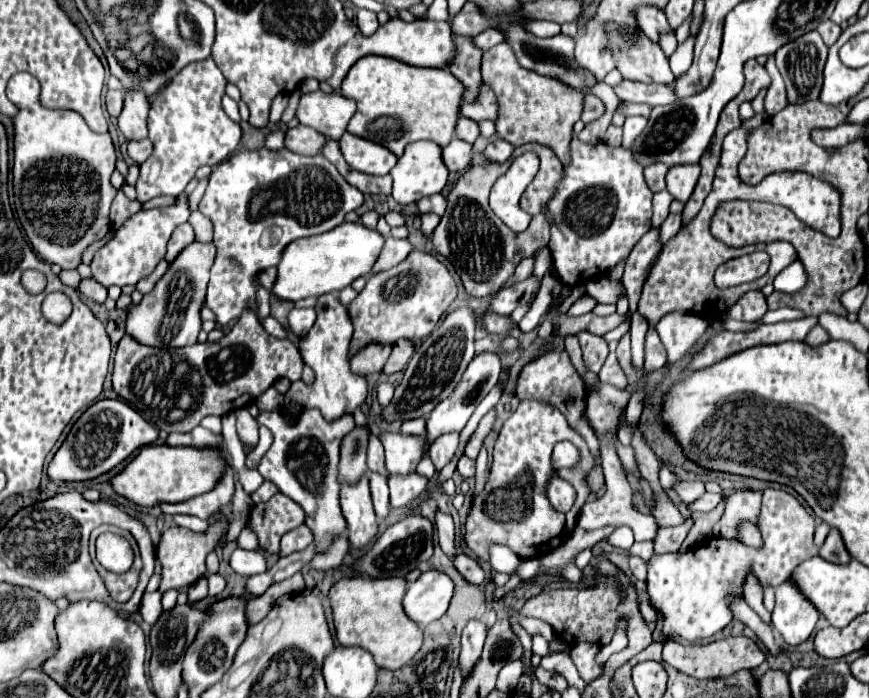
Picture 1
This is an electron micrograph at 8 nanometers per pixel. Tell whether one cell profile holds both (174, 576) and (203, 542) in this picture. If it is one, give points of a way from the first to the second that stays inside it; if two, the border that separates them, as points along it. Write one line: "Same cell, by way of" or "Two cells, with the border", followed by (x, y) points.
Same cell, by way of (180, 570)

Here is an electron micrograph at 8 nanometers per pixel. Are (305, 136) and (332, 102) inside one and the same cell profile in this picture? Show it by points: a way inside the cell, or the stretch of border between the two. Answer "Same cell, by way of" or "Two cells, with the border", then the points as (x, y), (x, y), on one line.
Two cells, with the border (300, 124), (312, 127), (312, 129), (316, 129), (318, 133), (325, 135), (329, 139)

